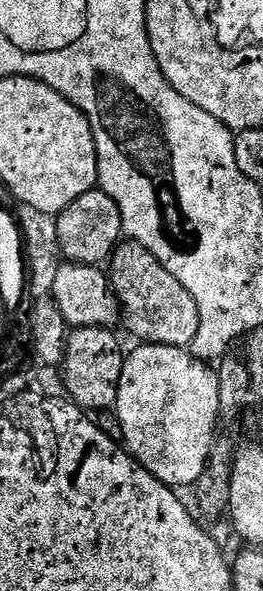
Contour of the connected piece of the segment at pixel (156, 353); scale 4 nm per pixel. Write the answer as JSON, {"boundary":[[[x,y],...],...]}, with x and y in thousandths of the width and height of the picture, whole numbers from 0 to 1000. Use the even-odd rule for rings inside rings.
{"boundary":[[[517,579],[460,597],[441,679],[426,685],[464,728],[525,731],[548,714],[548,792],[658,829],[741,824],[764,809],[814,755],[833,721],[886,712],[840,687],[829,616],[806,606],[726,601],[703,587]]]}

